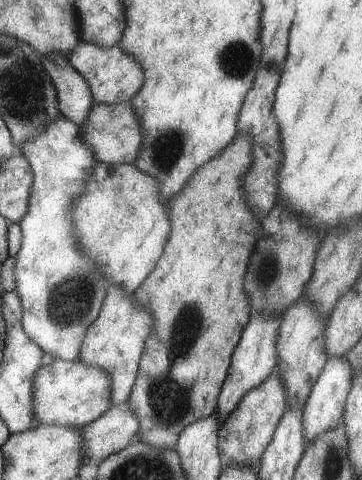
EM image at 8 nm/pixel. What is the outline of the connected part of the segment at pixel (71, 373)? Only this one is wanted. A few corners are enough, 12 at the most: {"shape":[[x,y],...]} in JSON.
{"shape":[[77,360],[39,366],[32,412],[80,428],[111,407],[109,375]]}

